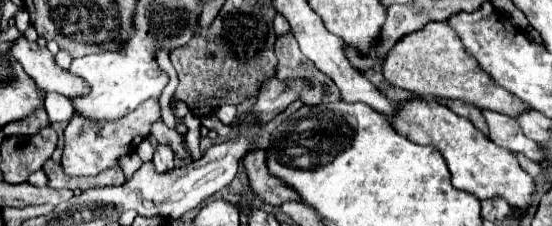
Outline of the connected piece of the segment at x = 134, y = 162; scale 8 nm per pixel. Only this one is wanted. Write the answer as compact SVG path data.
M136 152L126 154L124 158L120 158L120 168L122 168L122 172L124 172L126 180L128 180L128 176L130 176L130 174L134 174L140 166L142 166L142 160L140 160L140 156L138 156Z

